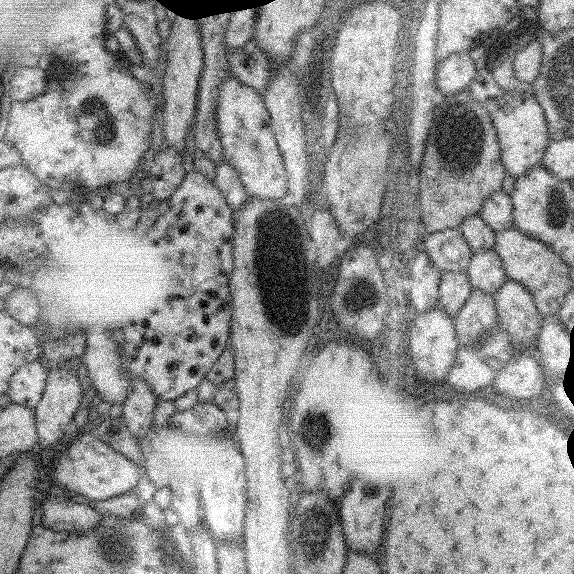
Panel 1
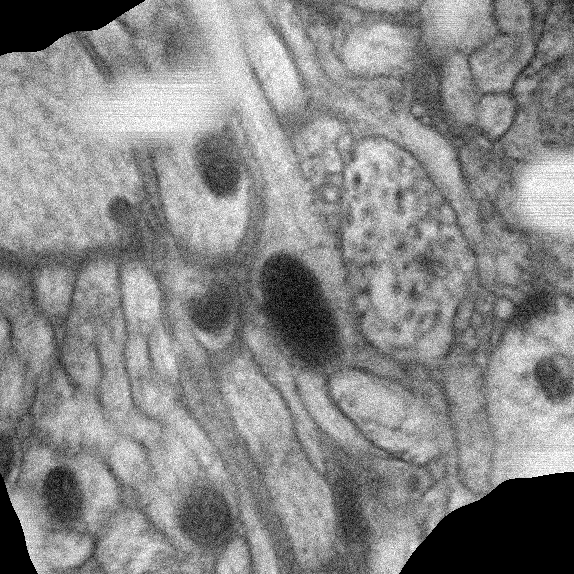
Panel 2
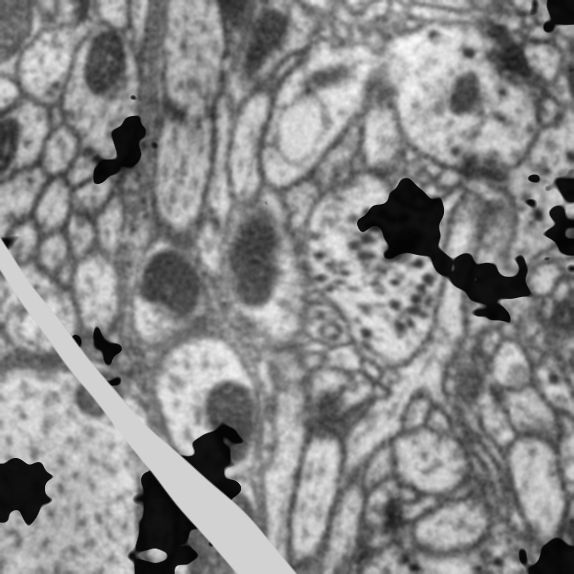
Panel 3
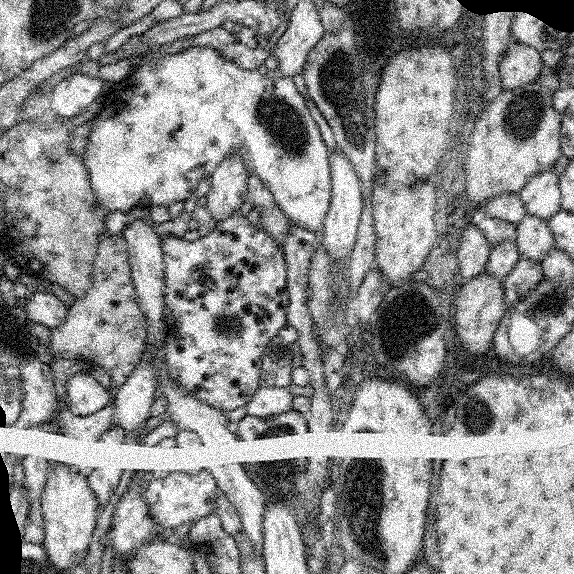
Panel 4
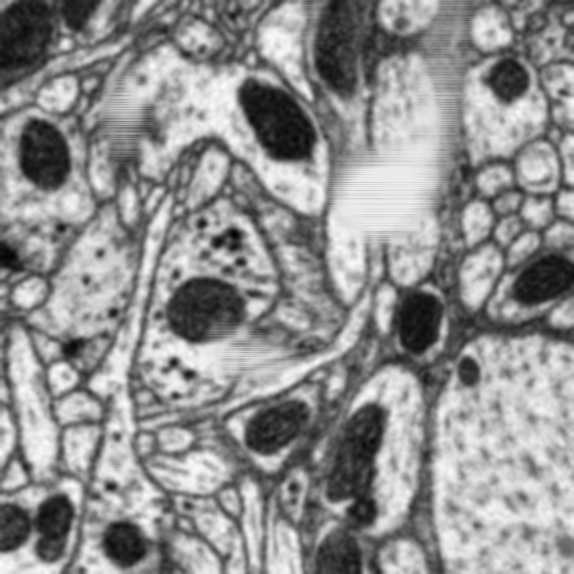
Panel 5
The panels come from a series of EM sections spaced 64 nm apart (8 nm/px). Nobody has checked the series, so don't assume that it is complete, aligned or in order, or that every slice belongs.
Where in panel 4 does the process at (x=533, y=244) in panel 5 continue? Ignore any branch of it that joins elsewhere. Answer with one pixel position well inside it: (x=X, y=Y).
(x=526, y=276)

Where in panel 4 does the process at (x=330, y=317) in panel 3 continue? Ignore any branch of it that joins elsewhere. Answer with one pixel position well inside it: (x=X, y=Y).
(x=273, y=375)

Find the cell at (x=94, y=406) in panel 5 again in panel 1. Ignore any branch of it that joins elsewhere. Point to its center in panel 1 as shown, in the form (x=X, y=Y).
(x=14, y=433)

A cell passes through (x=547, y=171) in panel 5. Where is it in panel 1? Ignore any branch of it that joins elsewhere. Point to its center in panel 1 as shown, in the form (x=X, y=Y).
(x=497, y=212)

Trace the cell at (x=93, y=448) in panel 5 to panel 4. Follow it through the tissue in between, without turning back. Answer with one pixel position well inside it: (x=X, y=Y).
(x=107, y=477)

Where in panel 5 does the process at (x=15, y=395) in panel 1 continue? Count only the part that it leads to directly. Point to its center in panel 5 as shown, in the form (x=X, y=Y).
(x=63, y=378)

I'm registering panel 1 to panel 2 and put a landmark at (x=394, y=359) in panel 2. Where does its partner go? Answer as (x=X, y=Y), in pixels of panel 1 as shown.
(x=220, y=200)

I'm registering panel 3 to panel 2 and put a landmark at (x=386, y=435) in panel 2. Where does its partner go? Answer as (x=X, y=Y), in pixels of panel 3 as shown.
(x=299, y=86)

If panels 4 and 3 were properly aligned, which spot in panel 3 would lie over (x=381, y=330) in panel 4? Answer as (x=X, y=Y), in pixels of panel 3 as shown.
(x=197, y=298)

